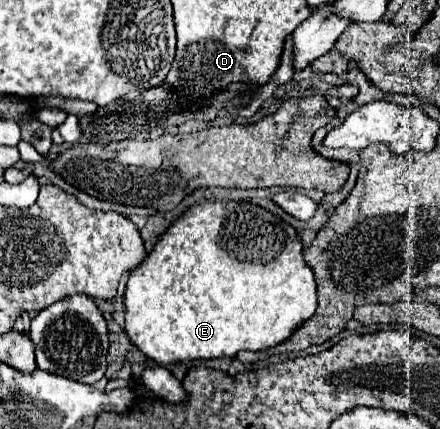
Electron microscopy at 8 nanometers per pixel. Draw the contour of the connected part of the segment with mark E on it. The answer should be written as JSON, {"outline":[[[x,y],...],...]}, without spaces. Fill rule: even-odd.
{"outline":[[[210,199],[190,207],[160,237],[144,263],[130,273],[124,331],[134,347],[160,365],[236,357],[238,351],[266,351],[286,341],[316,311],[314,273],[302,257],[298,233],[258,205]]]}

